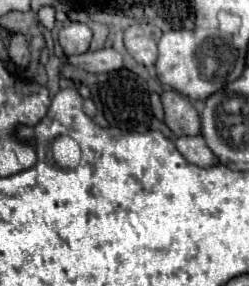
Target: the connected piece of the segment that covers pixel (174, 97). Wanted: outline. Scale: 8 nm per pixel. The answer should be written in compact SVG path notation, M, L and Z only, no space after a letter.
M171 89L161 93L161 101L165 109L165 125L175 135L197 135L201 131L199 115L187 97Z

